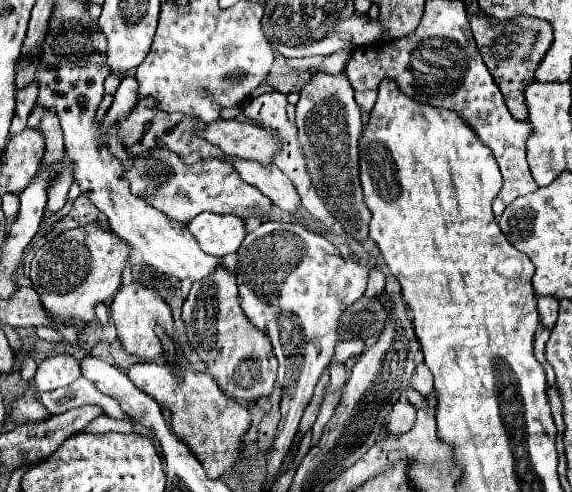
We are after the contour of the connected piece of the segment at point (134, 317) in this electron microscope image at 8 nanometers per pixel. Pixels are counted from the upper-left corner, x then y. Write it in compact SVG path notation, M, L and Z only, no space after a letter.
M131 282L131 284L123 284L117 292L117 296L113 298L113 304L111 304L111 318L115 322L115 328L117 328L117 338L123 346L123 350L127 354L133 354L137 358L143 358L143 360L155 360L155 358L161 358L165 354L163 350L163 344L159 340L159 336L155 334L155 328L161 326L163 332L169 336L169 338L175 338L175 328L173 328L173 316L171 316L171 310L169 306L163 302L163 298L153 292L153 290L145 290L145 286L141 282Z

